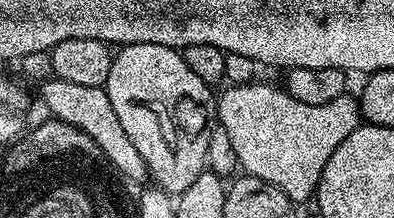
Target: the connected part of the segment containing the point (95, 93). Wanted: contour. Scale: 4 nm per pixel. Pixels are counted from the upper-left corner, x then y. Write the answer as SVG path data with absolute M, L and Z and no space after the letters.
M52 77L42 82L39 89L41 89L41 99L45 102L45 107L50 111L48 114L54 120L74 126L75 129L91 137L91 140L95 141L99 149L110 159L111 165L123 180L130 184L146 182L144 179L147 179L147 167L145 171L145 159L140 151L142 148L135 141L131 141L131 137L127 137L123 124L119 122L119 117L115 114L115 108L111 106L111 97L107 97L104 87L74 85L71 81Z

